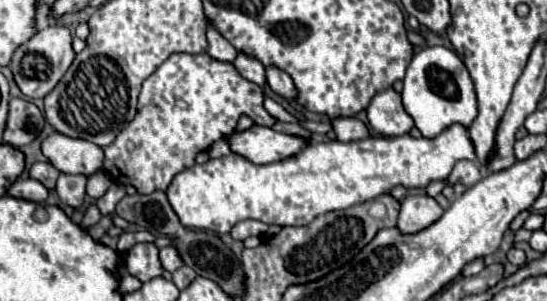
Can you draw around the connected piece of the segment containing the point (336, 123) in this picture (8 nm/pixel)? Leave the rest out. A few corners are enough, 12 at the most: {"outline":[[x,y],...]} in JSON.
{"outline":[[355,117],[329,119],[339,141],[357,141],[369,135]]}

